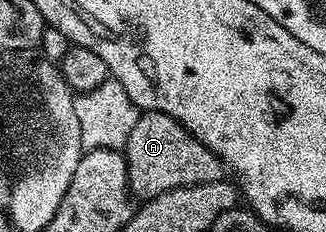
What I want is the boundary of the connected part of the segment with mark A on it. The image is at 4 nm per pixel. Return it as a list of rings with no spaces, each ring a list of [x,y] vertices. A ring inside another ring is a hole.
[[[142,112],[127,137],[123,152],[130,194],[141,203],[179,187],[222,180],[227,173],[220,159],[203,142],[166,113]]]

